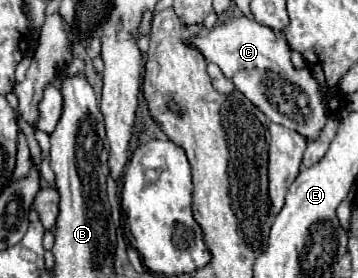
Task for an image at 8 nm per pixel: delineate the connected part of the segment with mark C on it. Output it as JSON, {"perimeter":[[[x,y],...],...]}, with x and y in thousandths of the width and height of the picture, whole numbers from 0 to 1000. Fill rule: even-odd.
{"perimeter":[[[662,58],[662,65],[640,65],[623,86],[595,94],[584,115],[567,122],[545,122],[522,144],[522,158],[545,180],[556,180],[578,223],[595,223],[617,245],[617,259],[656,302],[656,317],[684,338],[757,439],[785,446],[796,460],[813,460],[835,482],[846,482],[858,504],[880,504],[897,475],[897,460],[908,453],[919,403],[908,396],[908,381],[897,374],[897,331],[891,309],[874,281],[874,266],[852,245],[852,252],[824,252],[813,230],[813,173],[802,158],[802,144],[791,129],[768,129],[763,108],[751,94],[718,86],[707,65],[690,58]]]}

